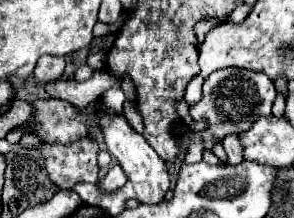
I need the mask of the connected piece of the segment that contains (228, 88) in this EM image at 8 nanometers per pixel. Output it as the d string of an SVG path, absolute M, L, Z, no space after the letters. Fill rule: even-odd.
M224 68L216 70L204 80L202 98L190 104L190 116L196 122L206 120L206 132L222 140L228 134L242 134L244 130L248 130L248 126L252 126L252 122L256 122L256 118L268 116L274 98L276 88L266 74L240 68Z

